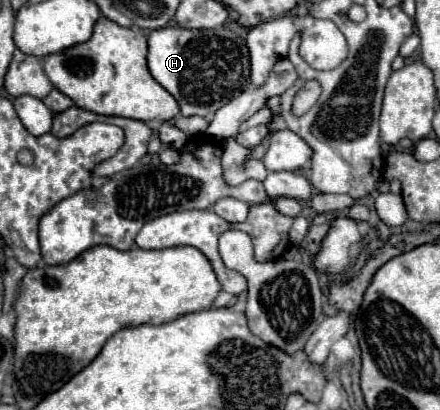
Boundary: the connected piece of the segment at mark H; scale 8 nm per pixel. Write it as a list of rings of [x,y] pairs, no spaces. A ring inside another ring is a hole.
[[[161,27],[149,33],[149,71],[181,107],[181,115],[211,117],[219,107],[249,87],[249,51],[245,41],[225,27],[181,29]]]

